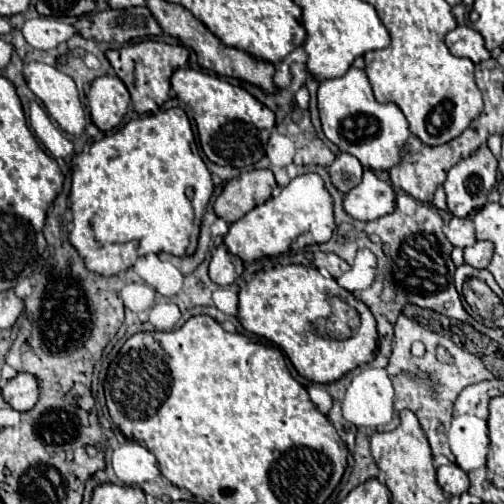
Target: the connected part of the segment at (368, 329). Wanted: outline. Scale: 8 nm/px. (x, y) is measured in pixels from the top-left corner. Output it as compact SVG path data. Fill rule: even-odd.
M302 264L275 265L256 274L246 286L238 290L238 320L244 330L274 342L294 364L300 376L310 382L336 382L346 372L370 362L376 356L378 332L376 320L366 304L356 300L356 310L362 318L360 328L348 340L328 340L312 332L316 318L330 316L328 294L338 294L334 280L324 278L316 268Z

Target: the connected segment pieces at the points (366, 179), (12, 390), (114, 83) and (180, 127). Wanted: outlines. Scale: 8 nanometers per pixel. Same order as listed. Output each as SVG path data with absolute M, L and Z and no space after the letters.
M364 170L362 182L344 196L344 210L356 220L376 220L394 212L396 192L390 182L380 180L374 172Z
M18 374L2 386L4 400L18 412L28 412L38 402L38 382L32 374Z
M100 76L88 92L88 108L92 122L102 132L112 132L128 110L130 94L118 76Z
M182 108L130 120L118 132L94 142L88 152L78 154L72 160L72 168L82 168L82 172L78 176L74 174L70 190L70 208L74 214L70 244L80 252L88 270L102 276L116 276L132 268L140 256L152 252L168 252L174 256L194 254L200 222L214 184L210 170L198 154L190 120Z

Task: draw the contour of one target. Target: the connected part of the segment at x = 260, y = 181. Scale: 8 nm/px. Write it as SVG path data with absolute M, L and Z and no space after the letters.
M252 170L242 172L238 178L232 178L220 196L214 202L214 212L226 222L232 224L248 214L254 206L266 202L272 196L276 186L272 170Z

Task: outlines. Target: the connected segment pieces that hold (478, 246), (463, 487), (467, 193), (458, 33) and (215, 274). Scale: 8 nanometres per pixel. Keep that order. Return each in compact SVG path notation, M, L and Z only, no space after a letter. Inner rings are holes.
M476 242L472 248L464 248L464 262L472 268L486 268L492 260L494 244L492 242Z
M456 464L440 466L438 468L438 484L448 496L460 496L468 490L468 476L464 470L460 470Z
M488 146L480 148L472 158L452 166L444 190L452 216L466 218L474 208L486 204L490 190L496 186L498 160Z
M458 26L456 30L446 34L446 46L454 56L464 56L470 58L474 64L488 60L490 52L486 50L482 42L482 34L468 26Z
M224 244L216 248L216 252L212 254L212 260L210 260L210 268L208 268L212 282L216 282L220 286L230 286L242 274L242 270L244 270L242 260L238 256L230 254Z

